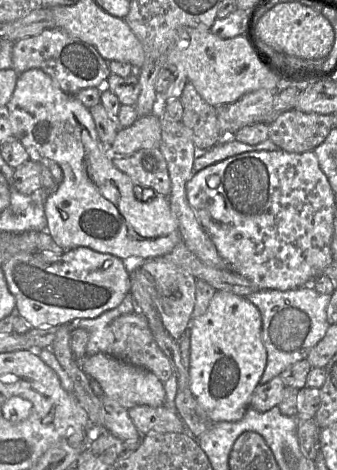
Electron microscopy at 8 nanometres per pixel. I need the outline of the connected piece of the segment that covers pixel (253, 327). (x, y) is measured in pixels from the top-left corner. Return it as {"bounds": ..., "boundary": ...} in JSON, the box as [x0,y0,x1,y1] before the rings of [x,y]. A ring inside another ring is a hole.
{"bounds":[190,291,267,423],"boundary":[[[216,291],[207,311],[191,319],[190,328],[190,389],[213,423],[236,422],[243,418],[255,388],[265,370],[267,352],[262,340],[262,317],[259,309],[245,297]]]}

